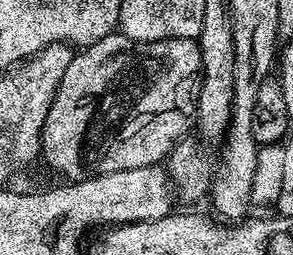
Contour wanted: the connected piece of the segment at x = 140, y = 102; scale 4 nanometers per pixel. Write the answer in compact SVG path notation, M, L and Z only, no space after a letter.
M114 31L109 37L103 37L101 41L81 48L70 59L70 67L66 67L66 75L58 83L58 91L50 103L50 111L46 111L46 123L42 127L40 136L40 148L42 157L48 160L52 169L61 173L61 178L69 182L85 181L87 177L95 177L101 173L113 173L114 171L130 171L134 167L150 167L161 164L167 158L168 153L180 142L183 137L189 136L196 119L196 104L200 94L200 75L202 73L202 51L200 42L196 39L162 39L161 41L135 41L124 36L119 31Z

